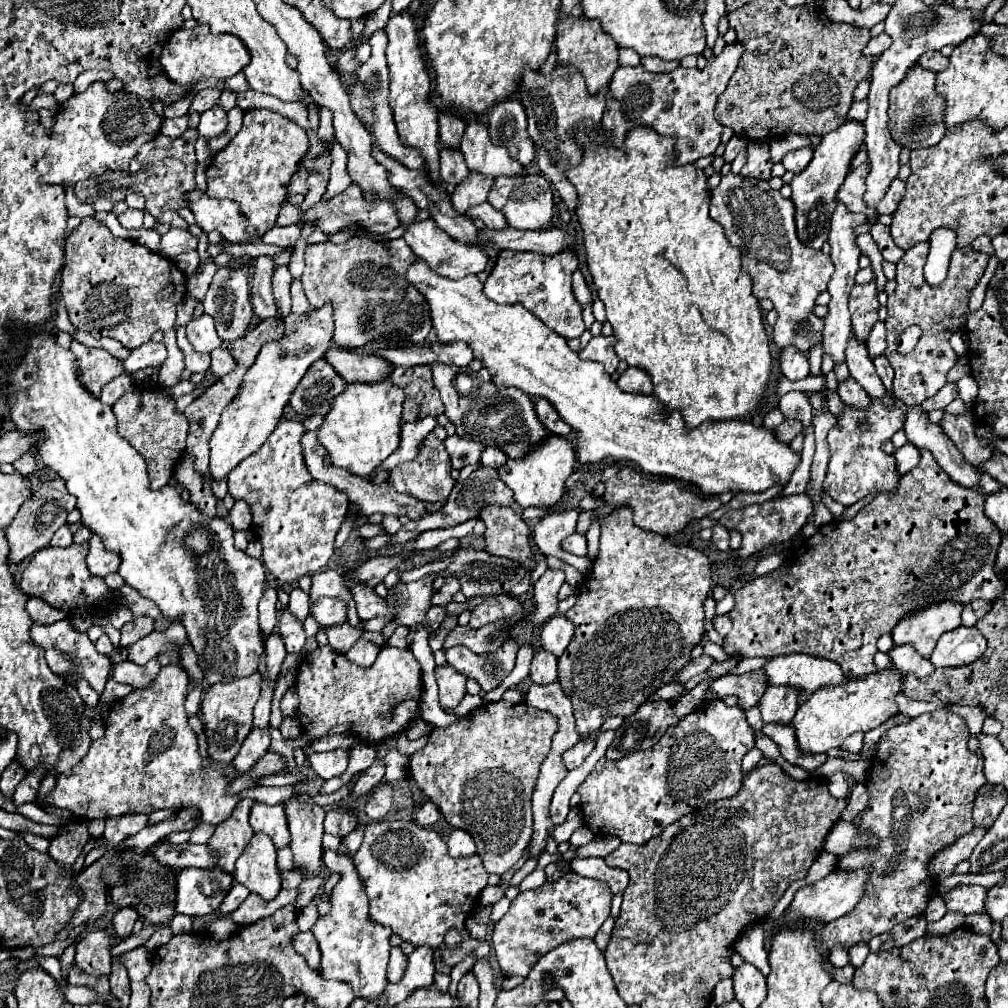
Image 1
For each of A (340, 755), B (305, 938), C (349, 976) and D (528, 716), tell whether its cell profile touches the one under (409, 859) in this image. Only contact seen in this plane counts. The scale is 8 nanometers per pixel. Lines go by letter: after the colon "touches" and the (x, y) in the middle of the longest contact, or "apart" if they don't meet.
A: apart
B: apart
C: touches (368, 899)
D: touches (482, 863)

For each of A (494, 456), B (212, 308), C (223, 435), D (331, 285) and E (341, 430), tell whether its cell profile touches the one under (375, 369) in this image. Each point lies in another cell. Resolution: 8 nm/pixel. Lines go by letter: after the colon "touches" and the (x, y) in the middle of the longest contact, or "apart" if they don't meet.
A: apart
B: apart
C: touches (327, 350)
D: touches (346, 346)
E: touches (370, 382)

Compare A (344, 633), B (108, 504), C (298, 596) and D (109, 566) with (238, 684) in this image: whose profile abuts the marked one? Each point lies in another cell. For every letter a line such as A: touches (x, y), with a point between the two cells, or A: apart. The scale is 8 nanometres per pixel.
A: apart
B: touches (231, 679)
C: apart
D: apart

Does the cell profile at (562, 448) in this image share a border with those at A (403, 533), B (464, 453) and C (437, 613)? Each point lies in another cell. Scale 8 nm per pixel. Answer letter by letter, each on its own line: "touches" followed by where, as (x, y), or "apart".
A: touches (505, 484)
B: apart
C: apart

